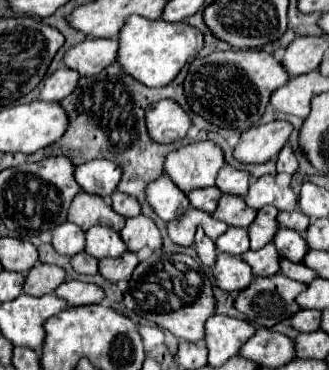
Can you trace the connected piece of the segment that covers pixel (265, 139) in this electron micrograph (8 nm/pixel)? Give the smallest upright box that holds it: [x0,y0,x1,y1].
[233,121,291,163]

